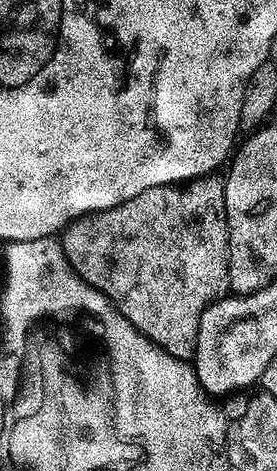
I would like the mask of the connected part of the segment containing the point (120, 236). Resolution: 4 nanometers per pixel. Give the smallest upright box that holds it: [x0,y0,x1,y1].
[60,176,230,360]

